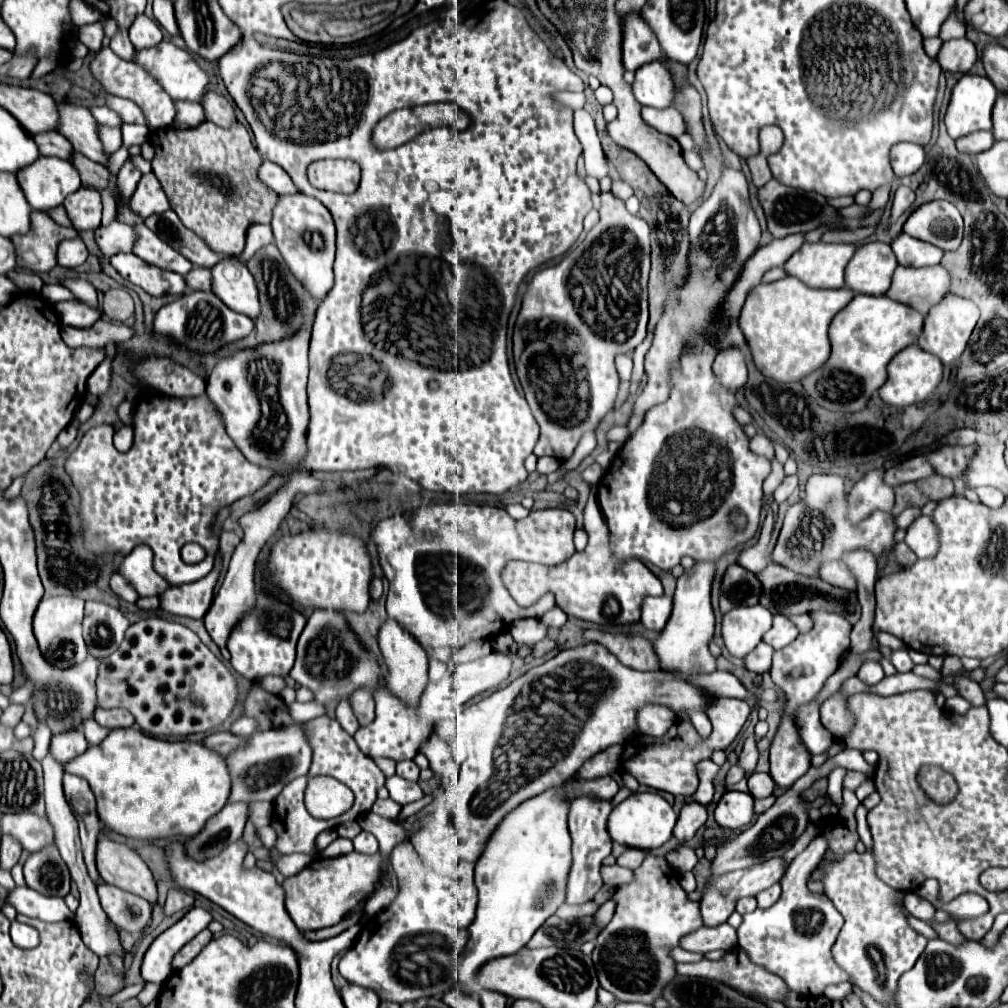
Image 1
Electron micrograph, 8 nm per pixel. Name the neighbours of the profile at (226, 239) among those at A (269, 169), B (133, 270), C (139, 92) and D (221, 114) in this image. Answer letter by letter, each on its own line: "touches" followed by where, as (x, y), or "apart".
A: touches (263, 182)
B: apart
C: touches (163, 127)
D: touches (220, 125)

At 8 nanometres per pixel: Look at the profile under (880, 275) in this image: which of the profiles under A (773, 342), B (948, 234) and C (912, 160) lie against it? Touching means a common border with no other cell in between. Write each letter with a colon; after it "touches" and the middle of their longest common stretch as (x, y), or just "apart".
A: touches (850, 289)
B: apart
C: apart

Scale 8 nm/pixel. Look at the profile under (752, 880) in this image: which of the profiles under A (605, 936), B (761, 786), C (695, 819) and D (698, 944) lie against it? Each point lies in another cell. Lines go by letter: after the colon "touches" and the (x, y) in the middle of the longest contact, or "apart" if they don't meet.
A: touches (700, 912)
B: apart
C: apart
D: touches (714, 925)

